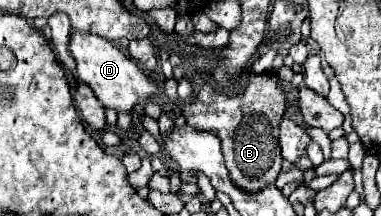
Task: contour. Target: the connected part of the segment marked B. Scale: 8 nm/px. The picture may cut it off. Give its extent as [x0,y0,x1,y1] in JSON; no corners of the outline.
[182,73,286,193]

